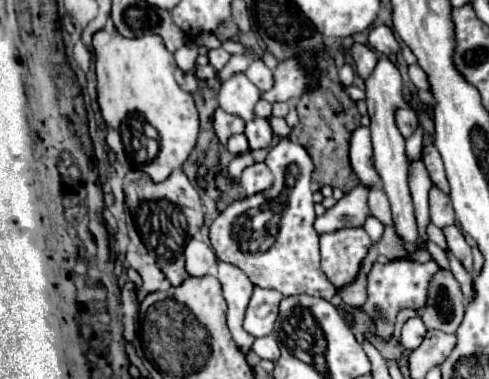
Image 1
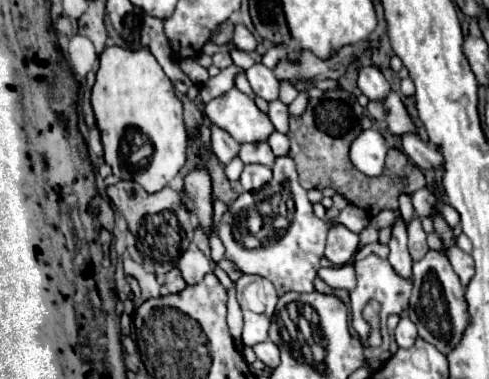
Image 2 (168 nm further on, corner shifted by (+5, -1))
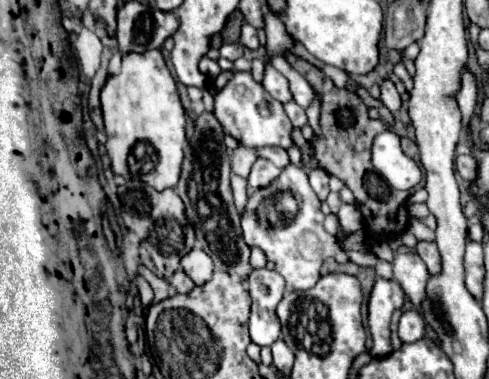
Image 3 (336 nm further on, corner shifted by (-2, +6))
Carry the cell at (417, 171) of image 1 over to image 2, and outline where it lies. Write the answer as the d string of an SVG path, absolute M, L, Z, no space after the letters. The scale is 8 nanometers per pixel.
M415 215L415 217L413 217L413 221L409 223L407 231L409 231L409 253L411 253L413 261L423 259L423 257L425 257L425 253L429 251L429 247L427 247L425 231L423 231L423 227L421 227L421 223L419 223L419 217L417 217L417 215Z

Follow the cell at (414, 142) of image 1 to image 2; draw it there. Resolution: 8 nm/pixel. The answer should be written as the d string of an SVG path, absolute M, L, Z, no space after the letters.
M401 195L399 197L399 211L401 211L401 217L403 217L403 223L409 225L411 219L413 219L413 205L411 205L411 197L409 195Z

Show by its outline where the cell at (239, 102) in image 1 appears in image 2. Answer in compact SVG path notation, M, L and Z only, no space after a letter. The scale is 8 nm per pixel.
M237 87L209 101L205 105L205 115L239 143L261 143L275 131L269 115L259 111L253 99Z

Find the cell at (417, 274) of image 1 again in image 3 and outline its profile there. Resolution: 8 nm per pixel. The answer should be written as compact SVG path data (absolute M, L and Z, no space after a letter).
M376 278L370 300L368 300L368 328L374 338L374 346L370 354L374 358L384 358L392 352L390 344L390 318L396 308L402 308L406 300L406 294L402 286L390 278Z

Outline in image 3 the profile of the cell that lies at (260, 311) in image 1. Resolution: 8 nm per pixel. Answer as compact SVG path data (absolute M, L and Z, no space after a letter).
M260 268L252 270L248 276L248 292L252 298L252 314L250 314L250 338L258 346L270 346L280 338L280 320L276 316L276 304L284 294L284 278L276 270Z

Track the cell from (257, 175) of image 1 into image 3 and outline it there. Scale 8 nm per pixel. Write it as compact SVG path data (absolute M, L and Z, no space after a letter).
M258 158L250 170L250 176L248 176L248 184L252 188L264 188L268 186L272 180L276 180L280 174L280 168L276 168L270 160L264 160L264 158Z

